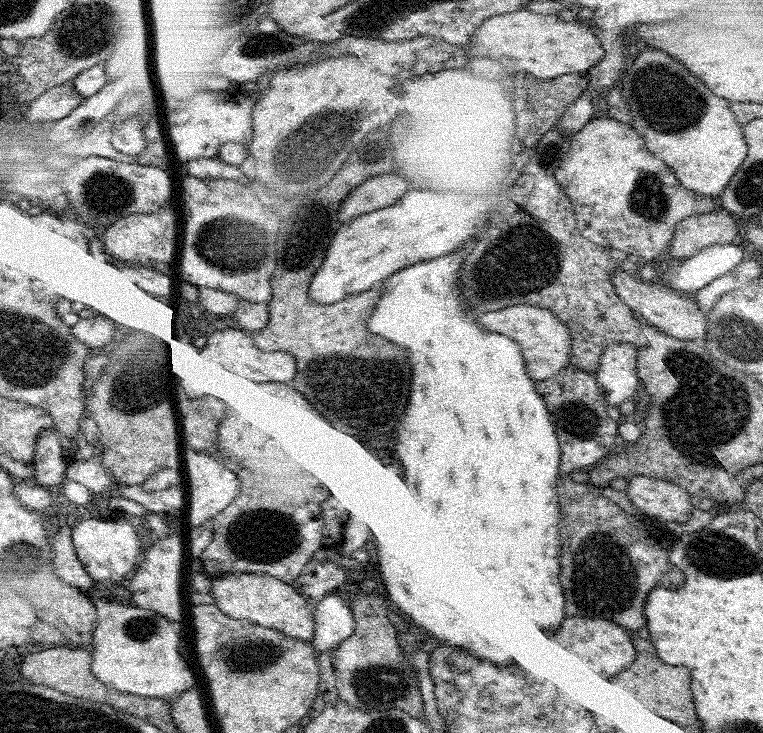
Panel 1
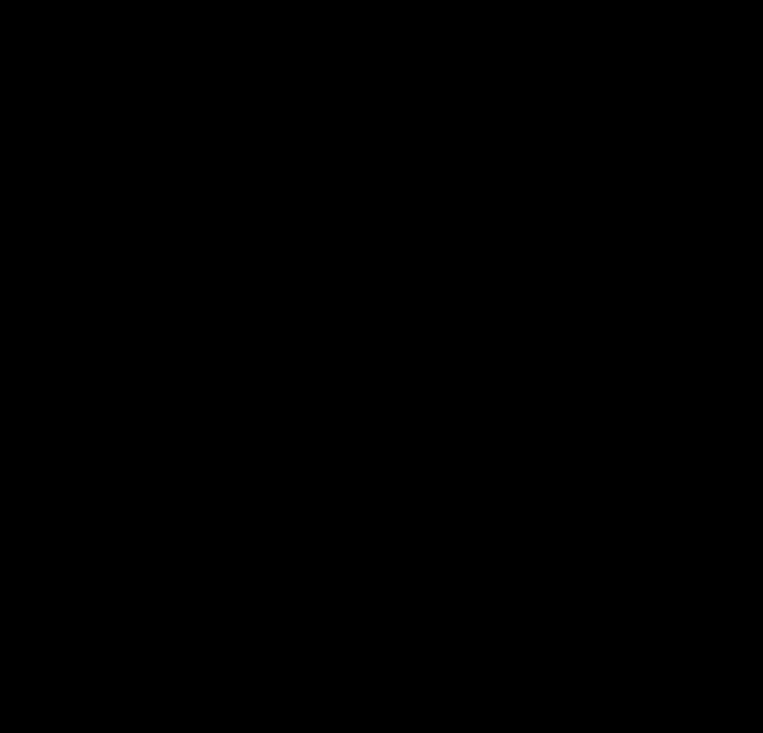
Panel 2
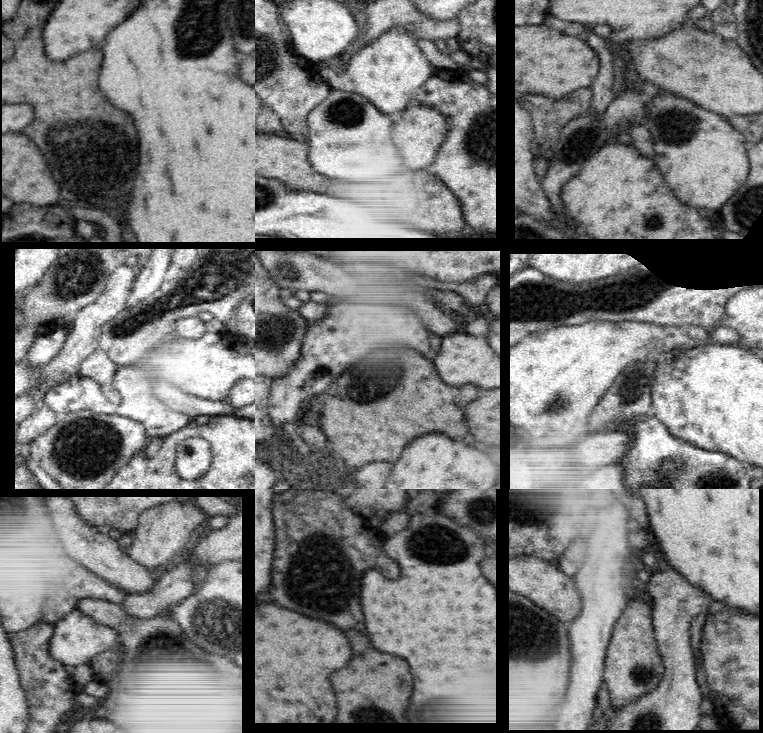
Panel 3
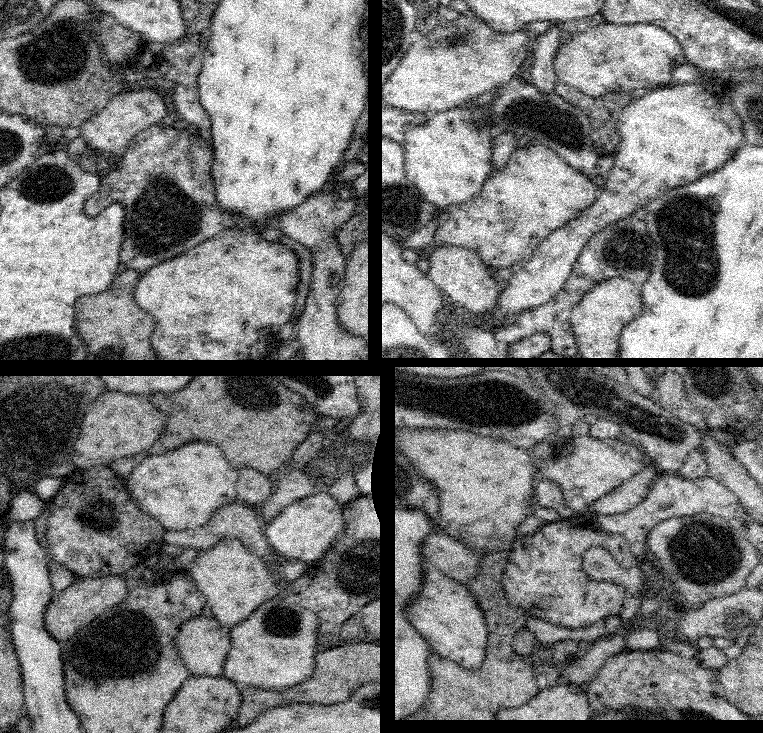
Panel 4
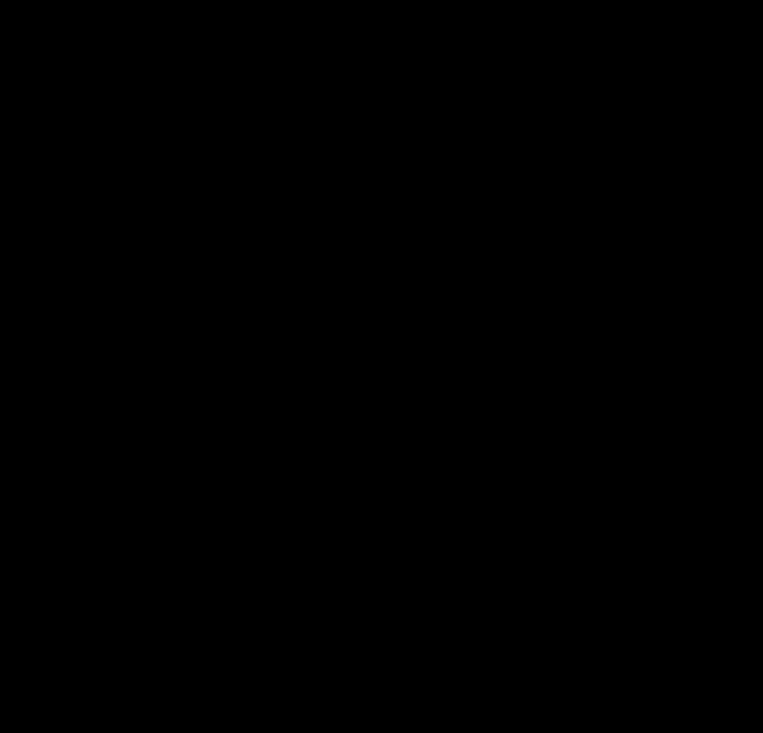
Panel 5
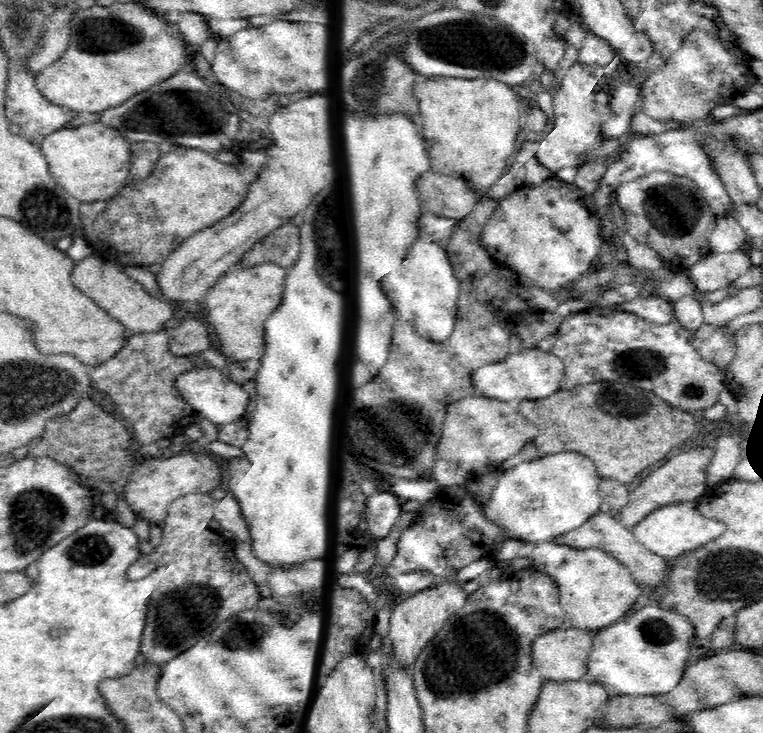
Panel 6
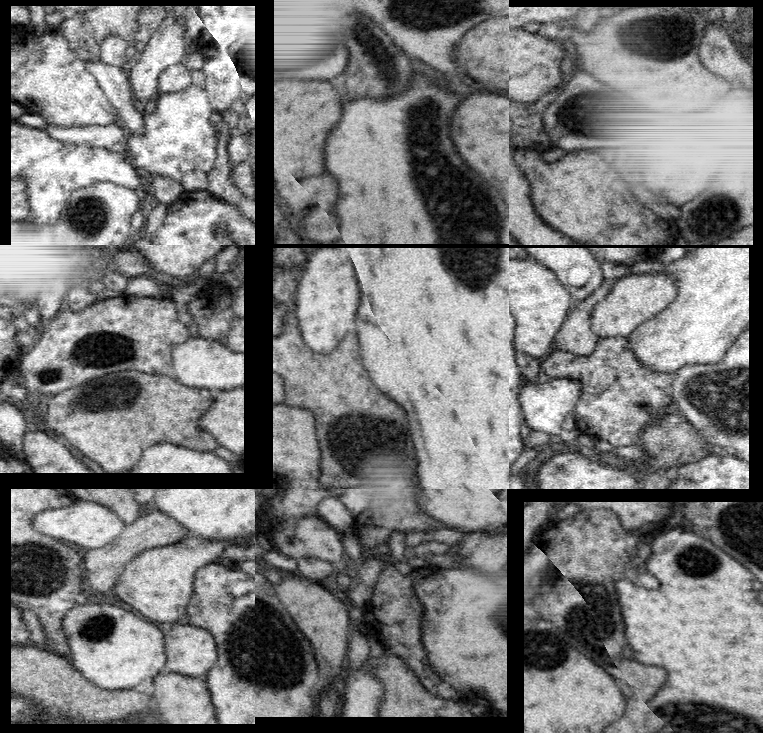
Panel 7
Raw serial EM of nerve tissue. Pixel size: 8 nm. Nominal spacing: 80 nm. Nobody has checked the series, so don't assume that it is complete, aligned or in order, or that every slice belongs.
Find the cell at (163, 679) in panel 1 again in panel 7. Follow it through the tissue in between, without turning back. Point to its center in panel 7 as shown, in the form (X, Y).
(114, 649)

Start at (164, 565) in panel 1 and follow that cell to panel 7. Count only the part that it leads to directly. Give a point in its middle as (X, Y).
(159, 583)

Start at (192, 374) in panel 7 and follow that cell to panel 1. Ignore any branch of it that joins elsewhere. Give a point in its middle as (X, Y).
(231, 352)

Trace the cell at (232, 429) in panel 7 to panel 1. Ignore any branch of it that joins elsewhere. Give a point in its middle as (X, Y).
(255, 436)

